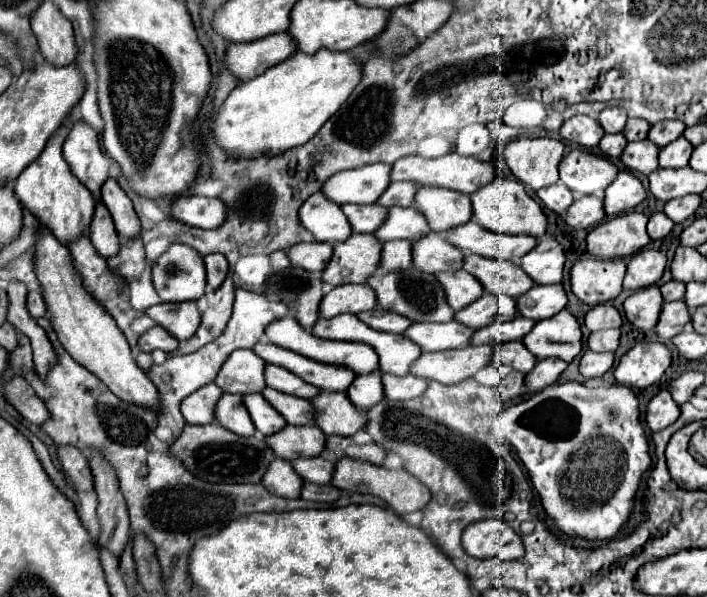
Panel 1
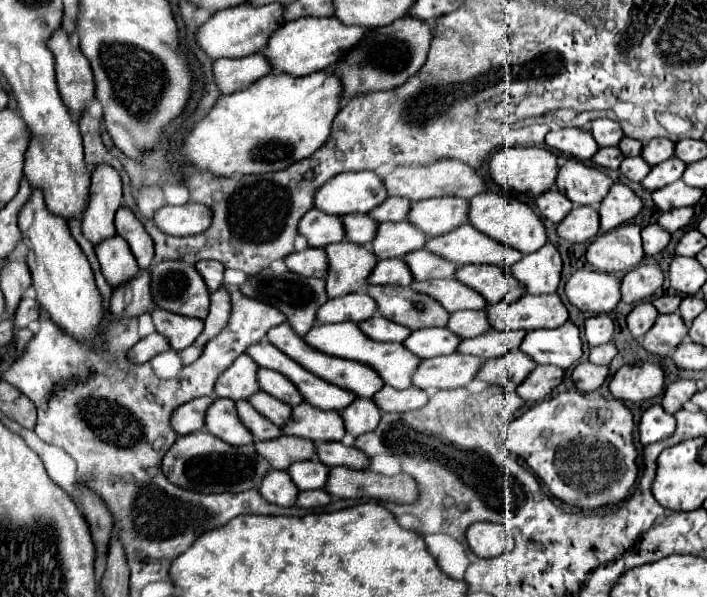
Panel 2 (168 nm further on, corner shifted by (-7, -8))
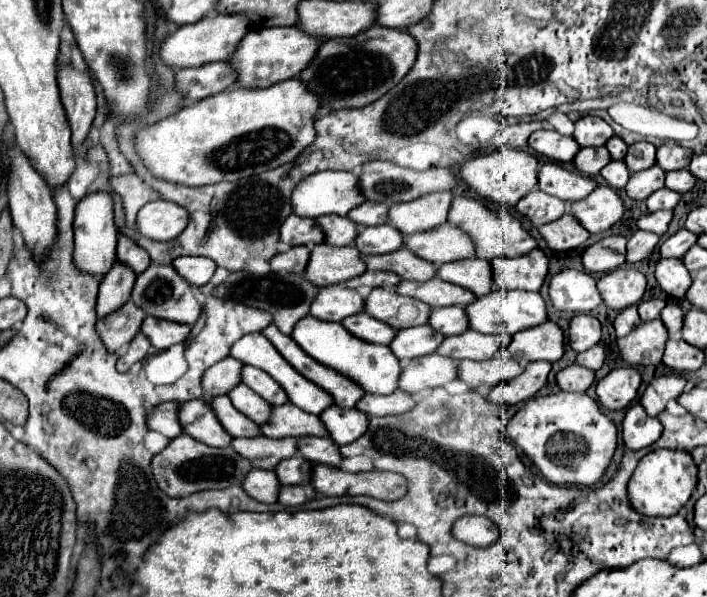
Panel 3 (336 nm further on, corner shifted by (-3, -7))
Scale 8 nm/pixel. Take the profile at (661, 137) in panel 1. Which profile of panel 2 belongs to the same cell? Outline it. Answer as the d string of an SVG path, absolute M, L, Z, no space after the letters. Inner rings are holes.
M652 138L648 144L644 144L640 156L650 166L656 166L656 164L672 158L672 148L674 148L674 142L672 140L668 140L668 138Z

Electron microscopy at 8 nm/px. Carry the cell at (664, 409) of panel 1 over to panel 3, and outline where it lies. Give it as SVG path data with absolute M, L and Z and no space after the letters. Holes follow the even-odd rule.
M640 403L632 405L622 421L622 439L628 449L638 451L652 445L662 435L662 423L656 417L646 415Z

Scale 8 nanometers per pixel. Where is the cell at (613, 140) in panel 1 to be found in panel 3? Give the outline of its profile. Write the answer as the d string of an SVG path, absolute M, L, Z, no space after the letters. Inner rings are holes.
M584 147L578 151L578 155L574 157L576 167L584 173L584 175L596 175L602 171L602 167L606 167L612 161L612 157L608 155L606 147Z

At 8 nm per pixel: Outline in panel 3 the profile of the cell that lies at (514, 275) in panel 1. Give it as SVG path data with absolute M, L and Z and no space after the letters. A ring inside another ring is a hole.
M478 257L444 263L442 267L438 267L438 277L470 289L476 297L484 297L494 289L490 261L478 259Z

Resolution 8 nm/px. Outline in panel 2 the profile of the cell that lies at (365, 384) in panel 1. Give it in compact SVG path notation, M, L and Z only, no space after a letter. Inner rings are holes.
M354 400L348 408L340 412L344 420L344 428L354 438L372 432L380 422L380 410L370 400Z

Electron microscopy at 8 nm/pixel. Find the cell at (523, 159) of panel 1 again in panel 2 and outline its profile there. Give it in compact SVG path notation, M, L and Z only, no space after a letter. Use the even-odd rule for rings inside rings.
M512 146L512 148L502 148L500 152L494 154L490 160L490 176L496 180L498 186L502 186L504 192L508 194L526 194L526 196L540 196L548 188L554 186L556 178L556 154L548 148L524 148L524 146Z

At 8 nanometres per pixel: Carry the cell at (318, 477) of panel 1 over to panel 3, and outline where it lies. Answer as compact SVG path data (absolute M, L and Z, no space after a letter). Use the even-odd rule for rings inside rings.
M290 457L284 459L276 469L280 485L306 485L310 483L312 463L304 457Z

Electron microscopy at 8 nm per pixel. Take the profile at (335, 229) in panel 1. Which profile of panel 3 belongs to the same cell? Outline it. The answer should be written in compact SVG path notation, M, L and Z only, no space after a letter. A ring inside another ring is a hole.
M290 215L280 227L280 241L286 245L318 245L324 241L324 231L316 227L314 219Z

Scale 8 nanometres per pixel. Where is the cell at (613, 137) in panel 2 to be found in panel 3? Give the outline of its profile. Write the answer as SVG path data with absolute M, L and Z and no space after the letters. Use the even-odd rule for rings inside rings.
M584 115L582 119L576 121L576 131L572 135L580 143L580 147L600 147L606 145L606 141L614 135L614 131L604 119Z

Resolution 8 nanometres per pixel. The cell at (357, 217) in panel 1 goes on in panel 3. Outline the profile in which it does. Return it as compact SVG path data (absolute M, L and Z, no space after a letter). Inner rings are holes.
M324 215L318 217L316 223L324 229L324 235L330 245L354 245L356 235L360 231L360 227L356 223L352 223L352 219L348 219L346 215Z

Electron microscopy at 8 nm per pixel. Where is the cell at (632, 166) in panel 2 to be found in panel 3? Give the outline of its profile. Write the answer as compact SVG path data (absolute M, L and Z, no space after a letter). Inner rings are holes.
M610 161L610 163L600 171L600 175L608 181L610 187L616 187L616 189L624 187L624 185L628 183L628 179L630 179L628 167L626 167L624 161Z

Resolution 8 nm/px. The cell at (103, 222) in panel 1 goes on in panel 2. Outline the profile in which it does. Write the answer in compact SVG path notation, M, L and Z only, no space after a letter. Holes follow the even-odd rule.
M112 236L96 246L96 256L102 268L102 274L110 288L118 288L126 284L134 276L138 276L138 264L132 260L132 252L128 252L128 244L120 236Z

